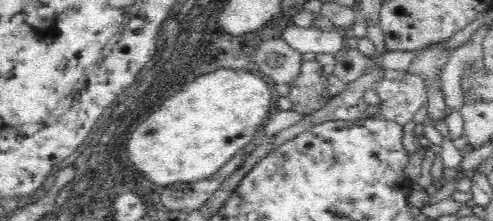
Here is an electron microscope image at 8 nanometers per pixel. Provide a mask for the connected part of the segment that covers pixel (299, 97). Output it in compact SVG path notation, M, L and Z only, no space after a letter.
M317 60L305 63L302 65L301 74L298 74L298 78L290 84L290 92L287 96L290 98L292 105L291 110L298 114L310 114L316 109L322 108L331 98L328 93L329 78L324 75L322 71L322 65Z

